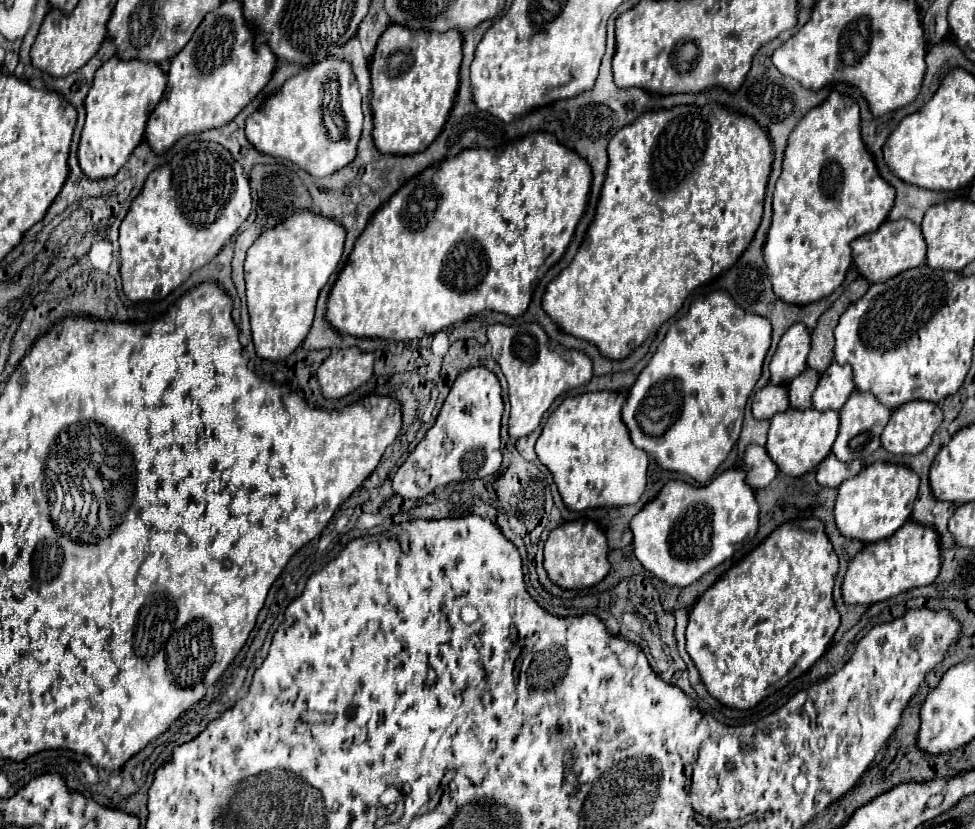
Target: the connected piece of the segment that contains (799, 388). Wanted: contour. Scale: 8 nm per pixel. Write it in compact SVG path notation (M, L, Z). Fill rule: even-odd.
M806 368L798 378L794 378L788 386L790 406L796 410L812 408L812 394L818 386L818 380L820 380L820 374L812 368Z

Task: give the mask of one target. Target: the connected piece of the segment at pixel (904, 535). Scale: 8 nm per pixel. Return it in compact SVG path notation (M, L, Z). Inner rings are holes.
M908 520L892 538L882 542L872 542L862 548L860 554L850 562L844 582L842 598L846 604L876 604L888 598L894 598L902 592L928 586L940 574L940 546L936 530Z

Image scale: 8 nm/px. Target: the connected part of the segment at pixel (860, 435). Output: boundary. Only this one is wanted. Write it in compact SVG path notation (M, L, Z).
M852 392L844 408L840 410L840 428L836 442L832 446L832 454L842 462L868 458L874 450L880 448L880 434L888 424L888 420L890 420L890 410L884 404L880 404L872 394Z

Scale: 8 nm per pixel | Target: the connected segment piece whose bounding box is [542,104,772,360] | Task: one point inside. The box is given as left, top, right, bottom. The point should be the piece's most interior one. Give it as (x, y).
(684, 192)

